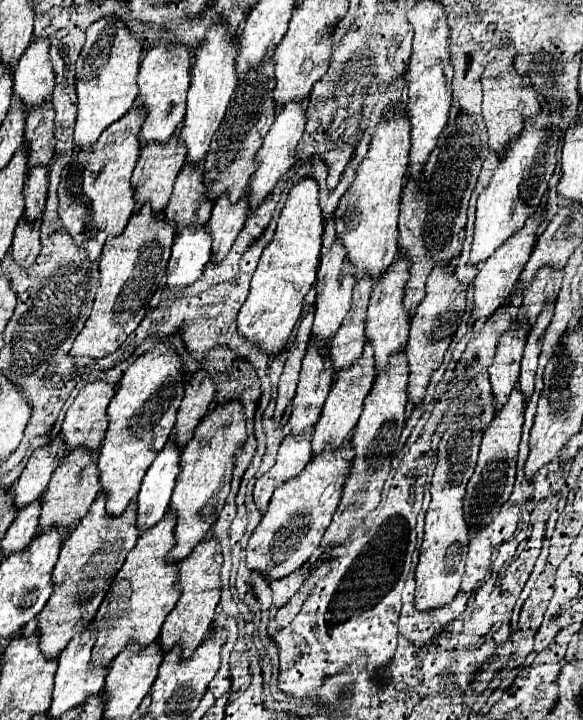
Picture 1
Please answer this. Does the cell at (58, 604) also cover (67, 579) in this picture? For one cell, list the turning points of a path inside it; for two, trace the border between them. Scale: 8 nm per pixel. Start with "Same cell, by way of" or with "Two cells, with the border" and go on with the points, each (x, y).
Same cell, by way of (62, 592)

